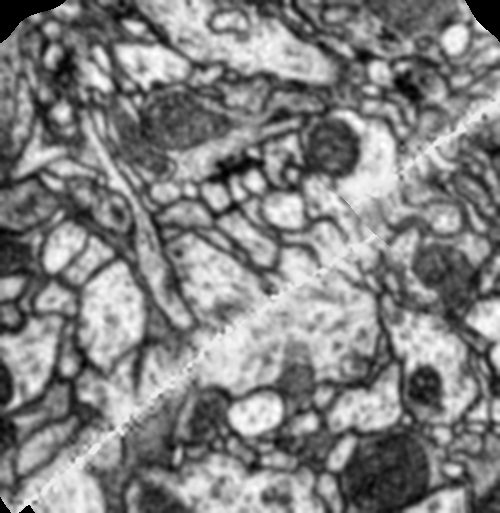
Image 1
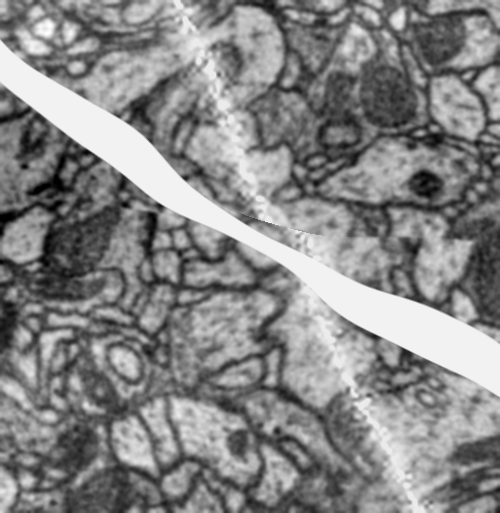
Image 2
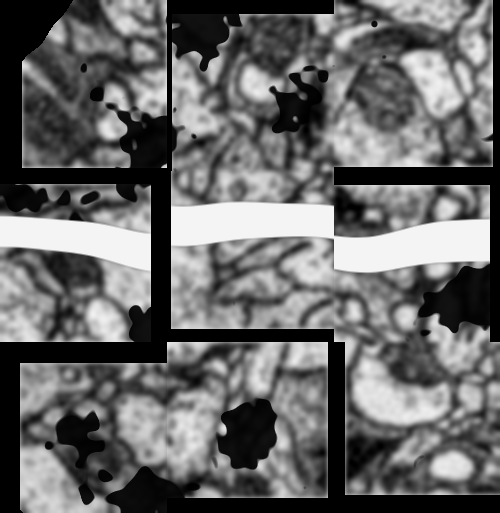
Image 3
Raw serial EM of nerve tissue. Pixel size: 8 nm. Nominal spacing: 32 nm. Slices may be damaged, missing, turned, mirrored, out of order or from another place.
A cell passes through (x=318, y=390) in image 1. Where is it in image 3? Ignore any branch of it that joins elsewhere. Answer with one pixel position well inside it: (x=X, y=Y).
(x=150, y=381)

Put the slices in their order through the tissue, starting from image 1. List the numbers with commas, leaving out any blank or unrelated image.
1, 2, 3

